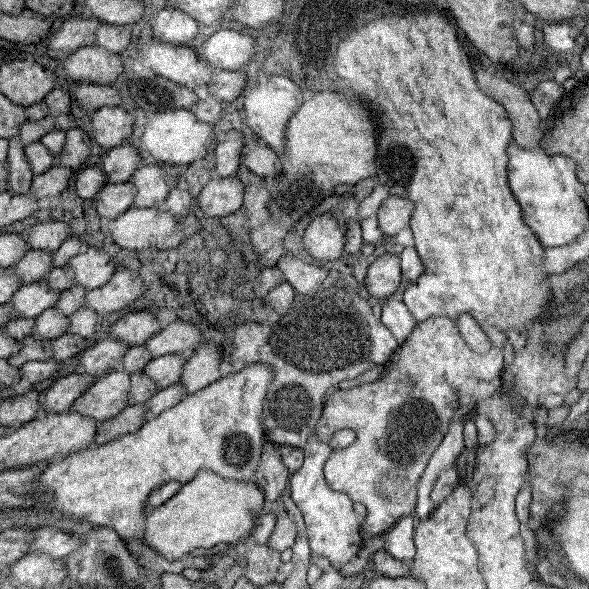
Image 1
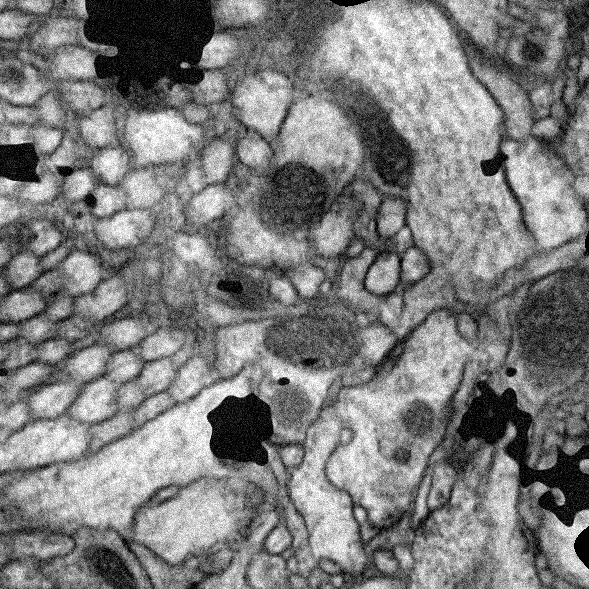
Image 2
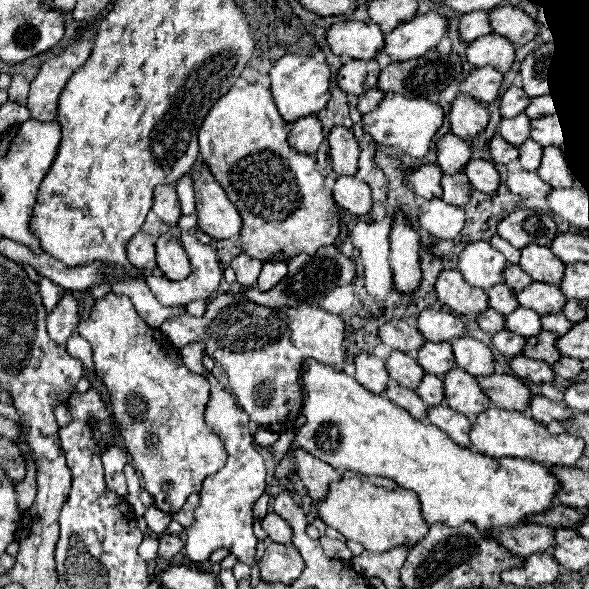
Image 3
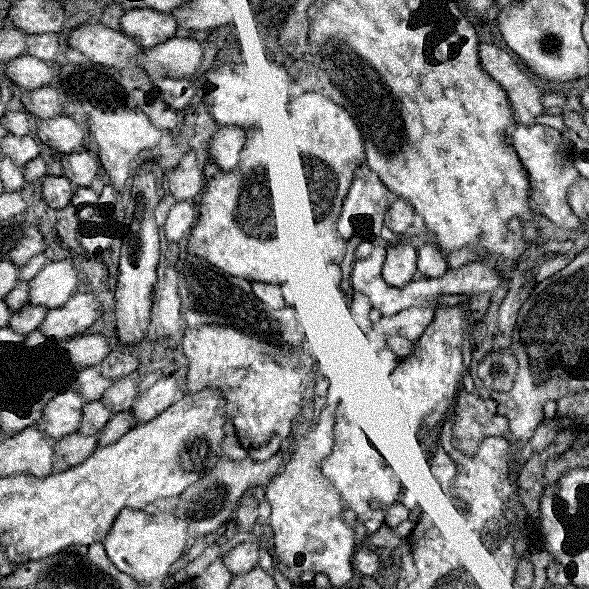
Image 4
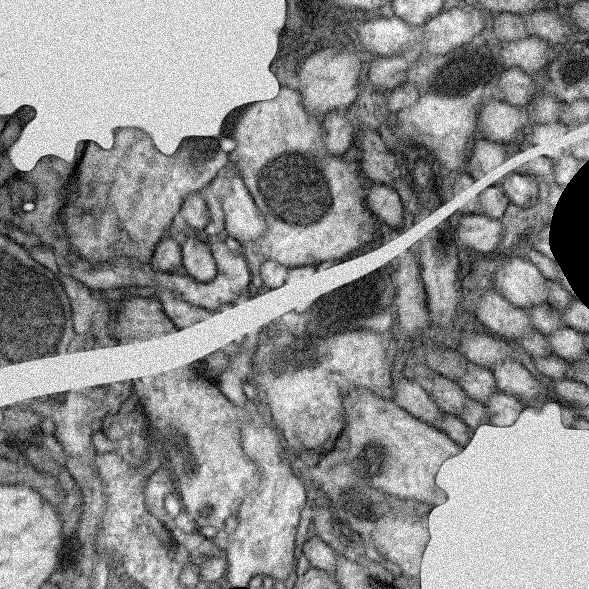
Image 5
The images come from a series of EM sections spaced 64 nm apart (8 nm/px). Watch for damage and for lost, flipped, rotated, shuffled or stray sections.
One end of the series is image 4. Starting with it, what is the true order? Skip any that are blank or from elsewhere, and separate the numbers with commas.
4, 5, 3, 2, 1

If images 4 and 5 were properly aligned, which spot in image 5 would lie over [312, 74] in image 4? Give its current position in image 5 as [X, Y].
[282, 67]

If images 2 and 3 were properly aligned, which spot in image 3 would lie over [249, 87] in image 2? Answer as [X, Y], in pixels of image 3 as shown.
[309, 75]

